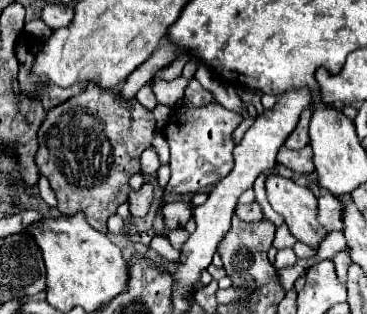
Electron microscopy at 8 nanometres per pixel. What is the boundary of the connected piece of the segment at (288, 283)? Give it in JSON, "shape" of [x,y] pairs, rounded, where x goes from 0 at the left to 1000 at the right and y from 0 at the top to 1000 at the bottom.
{"shape":[[[809,825],[809,838],[798,850],[777,850],[777,857],[760,857],[760,889],[766,889],[766,908],[777,927],[787,927],[798,914],[798,901],[809,895],[809,882],[826,876],[826,825]]]}

